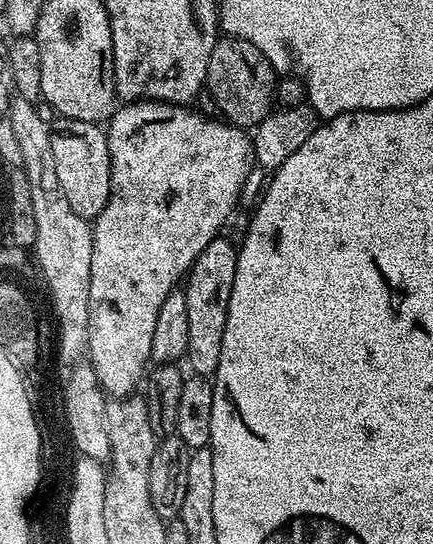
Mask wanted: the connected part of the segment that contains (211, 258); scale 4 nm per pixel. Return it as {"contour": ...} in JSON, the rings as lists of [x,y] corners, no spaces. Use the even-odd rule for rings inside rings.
{"contour":[[[218,236],[211,240],[211,244],[207,244],[207,248],[203,248],[203,252],[199,252],[199,256],[195,260],[195,264],[189,269],[187,281],[183,286],[183,293],[187,300],[187,363],[194,375],[197,376],[213,376],[216,375],[219,368],[219,352],[223,352],[223,328],[227,324],[227,308],[231,300],[231,288],[235,280],[235,268],[237,267],[238,247],[232,246],[225,239],[225,236]]]}

